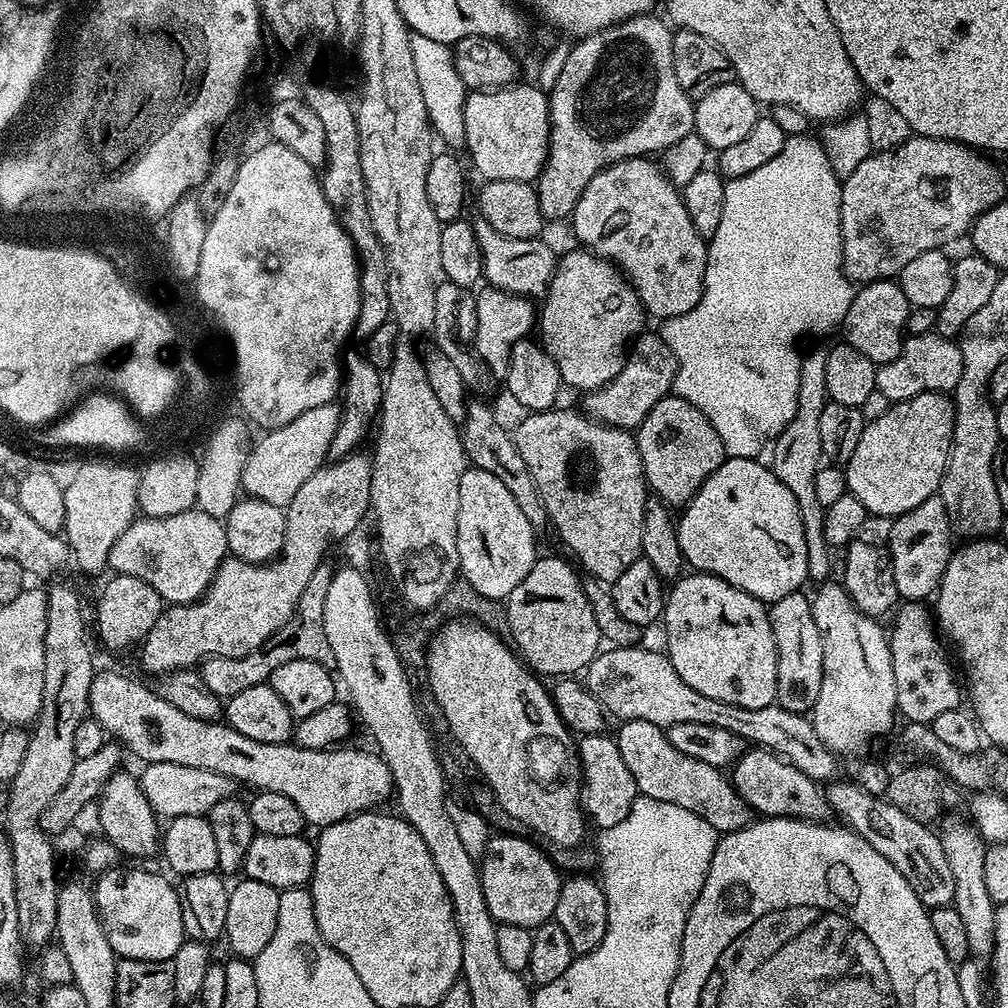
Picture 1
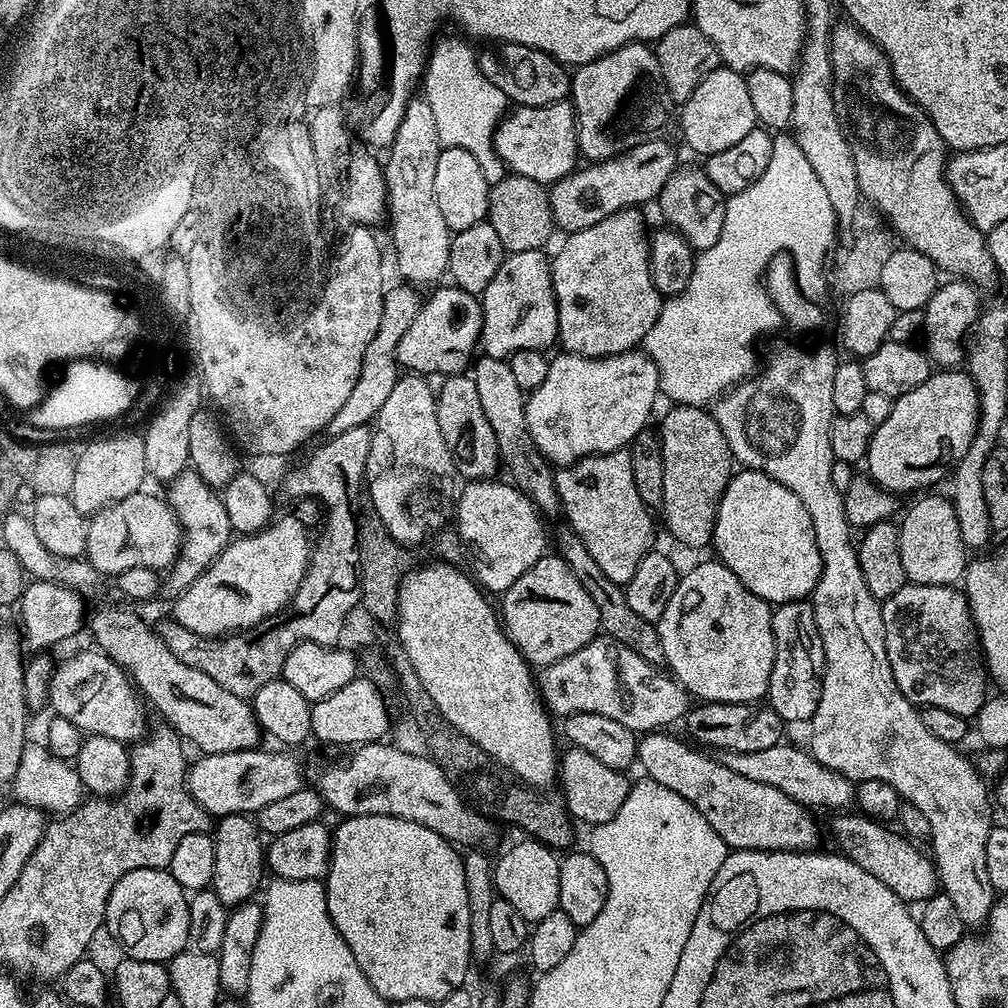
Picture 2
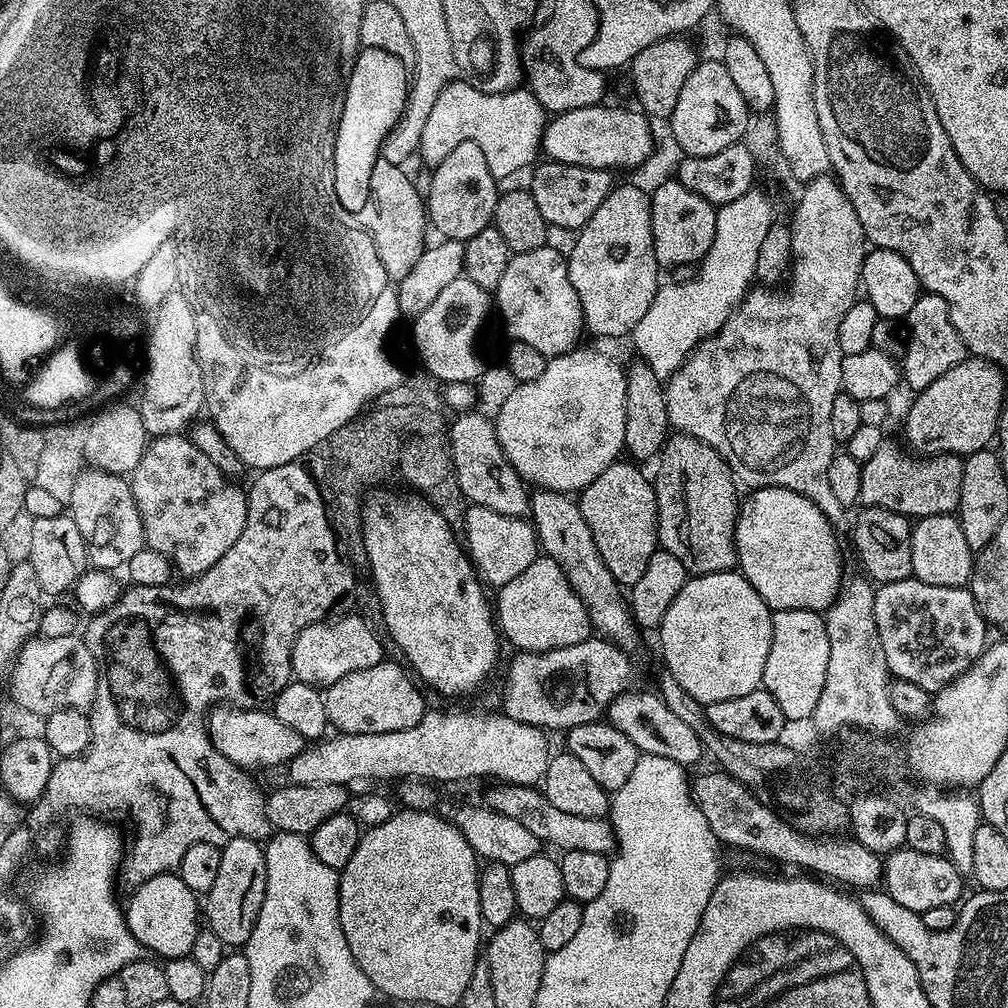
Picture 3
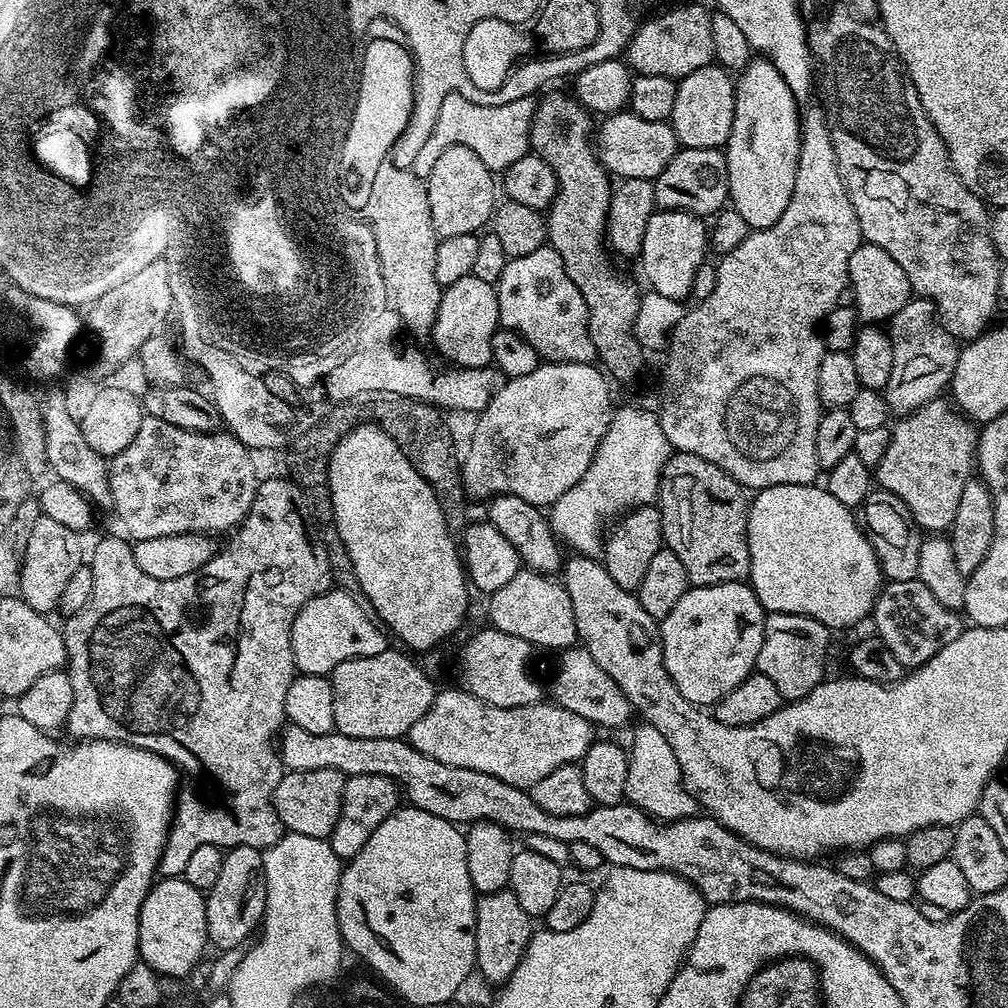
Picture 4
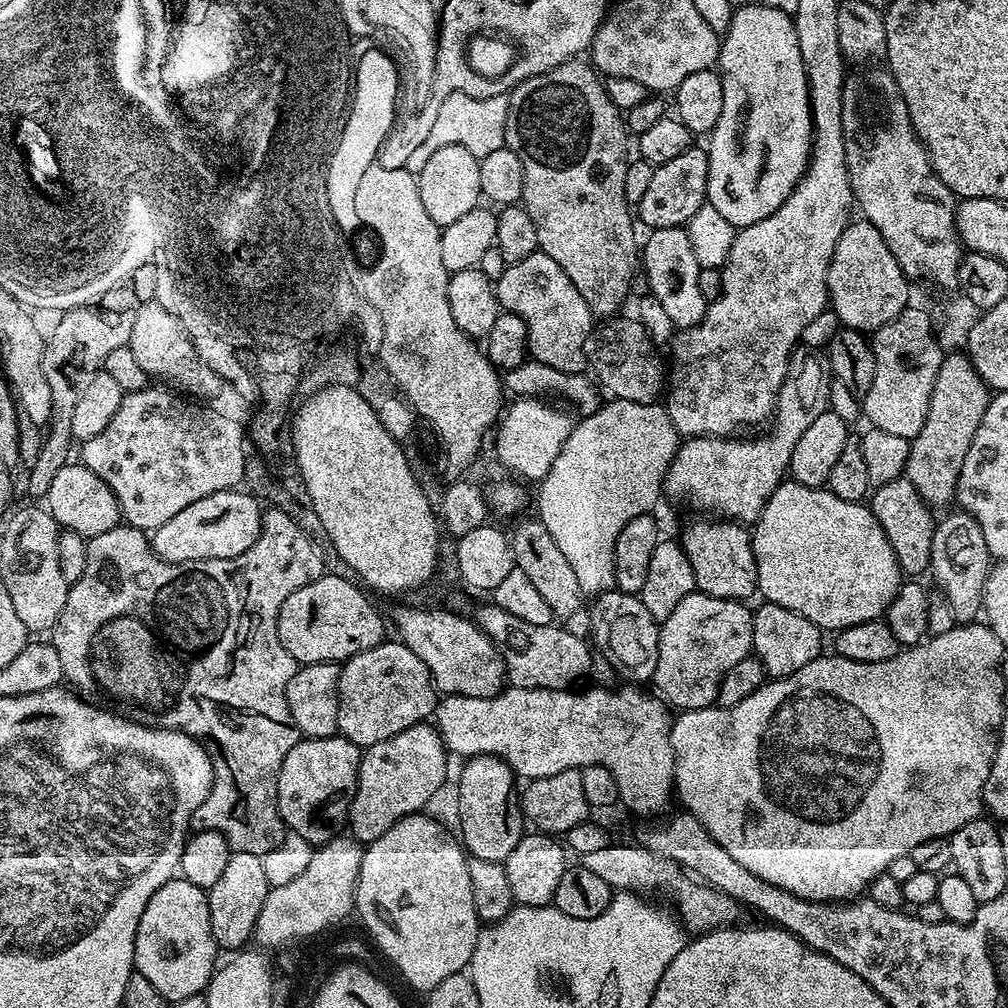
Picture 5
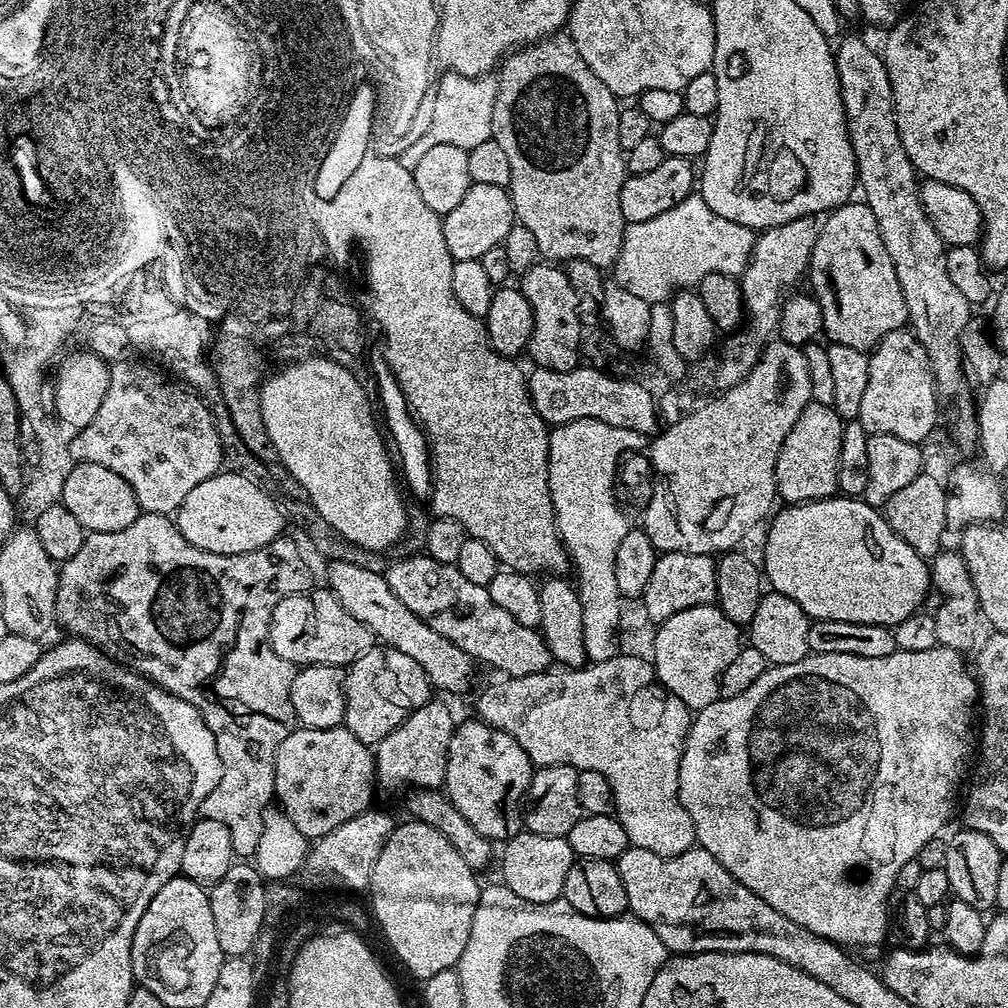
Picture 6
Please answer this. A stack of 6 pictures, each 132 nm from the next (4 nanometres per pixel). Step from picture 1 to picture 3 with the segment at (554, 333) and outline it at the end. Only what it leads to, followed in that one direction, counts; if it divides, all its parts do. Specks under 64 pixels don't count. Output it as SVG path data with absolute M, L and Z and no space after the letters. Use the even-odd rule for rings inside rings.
M632 184L613 187L612 193L605 198L602 206L590 214L584 227L575 233L576 241L572 249L567 249L568 273L570 286L574 286L574 294L578 294L578 302L582 302L584 327L596 336L627 337L642 322L646 310L650 310L650 302L654 302L654 294L662 283L661 265L656 263L654 254L654 238L652 237L652 198L647 191L635 188Z

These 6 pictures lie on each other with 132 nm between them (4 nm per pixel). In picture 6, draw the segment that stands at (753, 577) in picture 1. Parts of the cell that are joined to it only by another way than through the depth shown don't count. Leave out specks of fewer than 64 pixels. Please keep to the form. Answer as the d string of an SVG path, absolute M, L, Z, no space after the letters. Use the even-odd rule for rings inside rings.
M837 494L829 496L827 500L790 504L781 509L767 525L762 572L767 583L768 580L772 583L769 584L771 591L786 594L786 598L794 598L794 602L798 602L798 606L802 606L802 610L812 620L895 626L913 616L923 605L920 603L924 595L930 592L929 561L919 556L914 546L902 542L883 515L870 507L863 498Z

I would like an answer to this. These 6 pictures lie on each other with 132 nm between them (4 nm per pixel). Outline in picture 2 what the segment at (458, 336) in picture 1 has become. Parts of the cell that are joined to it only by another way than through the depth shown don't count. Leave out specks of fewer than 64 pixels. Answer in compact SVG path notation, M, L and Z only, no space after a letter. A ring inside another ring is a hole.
M481 355L471 365L470 375L474 387L478 389L478 398L482 402L482 411L485 412L490 426L494 430L494 438L498 442L501 465L510 475L511 483L518 491L532 501L545 517L552 516L561 511L556 478L553 465L545 460L542 453L534 446L530 432L526 426L526 412L524 402L526 394L518 386L514 374L510 371L507 359L496 360L493 356Z

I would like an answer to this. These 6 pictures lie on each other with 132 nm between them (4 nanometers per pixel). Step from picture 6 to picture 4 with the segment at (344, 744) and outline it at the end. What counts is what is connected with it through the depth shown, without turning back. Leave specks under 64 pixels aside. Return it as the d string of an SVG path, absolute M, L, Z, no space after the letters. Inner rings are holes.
M338 770L285 771L272 792L272 805L276 808L280 823L287 831L306 834L310 838L331 837L342 810L345 779Z

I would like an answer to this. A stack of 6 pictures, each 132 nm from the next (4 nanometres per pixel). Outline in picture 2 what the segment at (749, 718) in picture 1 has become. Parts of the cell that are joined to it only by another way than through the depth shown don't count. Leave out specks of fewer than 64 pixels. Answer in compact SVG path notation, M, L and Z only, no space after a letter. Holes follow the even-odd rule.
M609 638L591 640L589 644L582 646L582 650L553 664L543 665L538 672L538 691L545 708L553 717L573 716L576 712L602 714L606 718L614 718L614 722L622 722L622 726L637 734L667 729L667 724L672 724L675 720L677 723L690 707L689 693L667 671L651 666L626 645Z

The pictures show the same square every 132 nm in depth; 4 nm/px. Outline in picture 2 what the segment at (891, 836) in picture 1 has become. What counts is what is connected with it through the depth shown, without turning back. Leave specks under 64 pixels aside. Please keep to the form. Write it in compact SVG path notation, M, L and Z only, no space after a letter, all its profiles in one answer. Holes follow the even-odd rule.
M781 742L769 746L767 750L720 752L718 759L722 766L730 766L734 774L742 774L742 778L751 778L753 782L766 782L766 786L774 786L774 790L782 790L782 794L794 798L794 802L804 805L809 810L817 810L816 808L851 809L856 798L853 781L822 766L812 757L811 751L804 749L803 752L802 749L795 748L794 745L788 743Z

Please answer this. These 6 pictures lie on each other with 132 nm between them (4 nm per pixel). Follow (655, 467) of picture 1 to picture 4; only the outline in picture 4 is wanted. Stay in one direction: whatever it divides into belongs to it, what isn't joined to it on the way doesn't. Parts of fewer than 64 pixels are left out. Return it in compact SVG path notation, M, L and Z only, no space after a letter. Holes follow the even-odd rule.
M673 451L660 475L658 507L662 518L664 544L686 566L689 585L701 588L734 584L750 577L748 549L749 497L726 470L698 458L698 454Z

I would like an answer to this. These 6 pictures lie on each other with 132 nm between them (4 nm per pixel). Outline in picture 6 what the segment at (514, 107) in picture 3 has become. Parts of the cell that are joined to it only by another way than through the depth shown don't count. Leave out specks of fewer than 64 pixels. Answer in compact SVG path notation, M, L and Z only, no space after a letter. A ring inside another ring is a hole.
M462 72L444 74L437 86L434 118L430 130L413 142L398 157L400 164L411 172L418 161L434 146L458 146L465 150L492 139L492 119L494 118L494 98L496 97L496 76L466 76Z

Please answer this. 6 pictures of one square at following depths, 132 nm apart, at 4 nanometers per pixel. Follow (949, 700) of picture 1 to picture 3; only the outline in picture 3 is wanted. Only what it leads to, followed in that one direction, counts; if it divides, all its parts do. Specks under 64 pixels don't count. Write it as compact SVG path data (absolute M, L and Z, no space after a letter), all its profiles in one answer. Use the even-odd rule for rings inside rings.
M913 576L879 585L874 618L889 673L933 694L963 674L988 645L987 622L966 586L931 586Z

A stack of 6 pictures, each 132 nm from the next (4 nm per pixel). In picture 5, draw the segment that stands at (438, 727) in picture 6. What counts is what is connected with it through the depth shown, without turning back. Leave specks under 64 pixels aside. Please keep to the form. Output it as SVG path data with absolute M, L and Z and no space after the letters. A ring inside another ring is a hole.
M421 722L402 730L402 734L394 734L394 738L386 738L382 742L374 742L374 746L363 749L358 770L356 793L348 807L346 821L347 831L353 840L367 846L374 843L390 826L397 824L402 818L423 813L424 808L432 800L432 795L444 784L448 776L448 759L450 753L444 747L440 732L431 723Z

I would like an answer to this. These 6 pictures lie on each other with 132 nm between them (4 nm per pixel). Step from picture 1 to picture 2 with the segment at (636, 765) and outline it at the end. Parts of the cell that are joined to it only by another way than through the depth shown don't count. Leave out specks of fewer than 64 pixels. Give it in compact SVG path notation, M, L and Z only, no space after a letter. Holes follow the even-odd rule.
M657 730L641 735L638 740L638 764L644 767L643 775L649 780L658 782L658 786L666 786L666 790L674 790L674 794L682 794L710 826L714 826L714 834L722 838L732 850L758 850L759 852L807 852L815 849L820 840L820 828L811 811L804 805L794 802L782 790L774 790L774 786L766 786L766 782L753 782L751 778L742 778L742 774L734 774L730 766L722 766L719 759L710 757L703 751L689 746L683 739L667 736L664 730Z

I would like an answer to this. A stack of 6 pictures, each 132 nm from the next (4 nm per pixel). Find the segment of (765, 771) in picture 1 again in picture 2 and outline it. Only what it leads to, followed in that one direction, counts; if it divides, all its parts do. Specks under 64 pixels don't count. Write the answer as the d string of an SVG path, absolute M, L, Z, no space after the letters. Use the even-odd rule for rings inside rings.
M836 814L832 820L832 836L836 839L835 847L839 849L848 859L853 860L858 866L862 866L862 870L866 870L866 874L874 874L874 878L878 878L878 882L882 882L882 886L888 886L890 890L894 890L894 894L898 894L898 898L905 902L923 902L937 891L938 877L936 875L935 863L927 851L919 852L917 845L909 840L907 836L899 831L893 830L891 827L885 826L879 820L871 820L870 817L863 814L855 814L856 816L848 816L852 814Z

